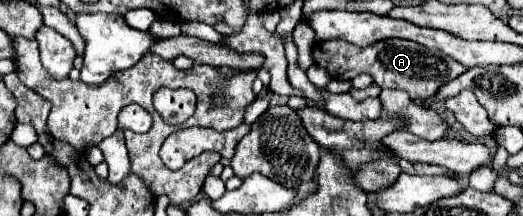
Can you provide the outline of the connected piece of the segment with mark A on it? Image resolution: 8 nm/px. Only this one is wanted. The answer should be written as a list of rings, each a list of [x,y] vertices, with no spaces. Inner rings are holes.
[[[384,39],[378,43],[372,43],[364,49],[354,47],[352,43],[342,41],[322,41],[314,43],[312,47],[314,63],[330,73],[332,79],[344,79],[350,81],[358,77],[360,73],[368,73],[374,77],[376,85],[382,89],[402,89],[410,95],[412,103],[420,107],[428,107],[430,99],[436,95],[436,91],[446,85],[448,81],[456,79],[466,71],[464,65],[460,65],[456,59],[444,55],[442,51],[428,49],[420,43],[408,41],[408,39]]]

